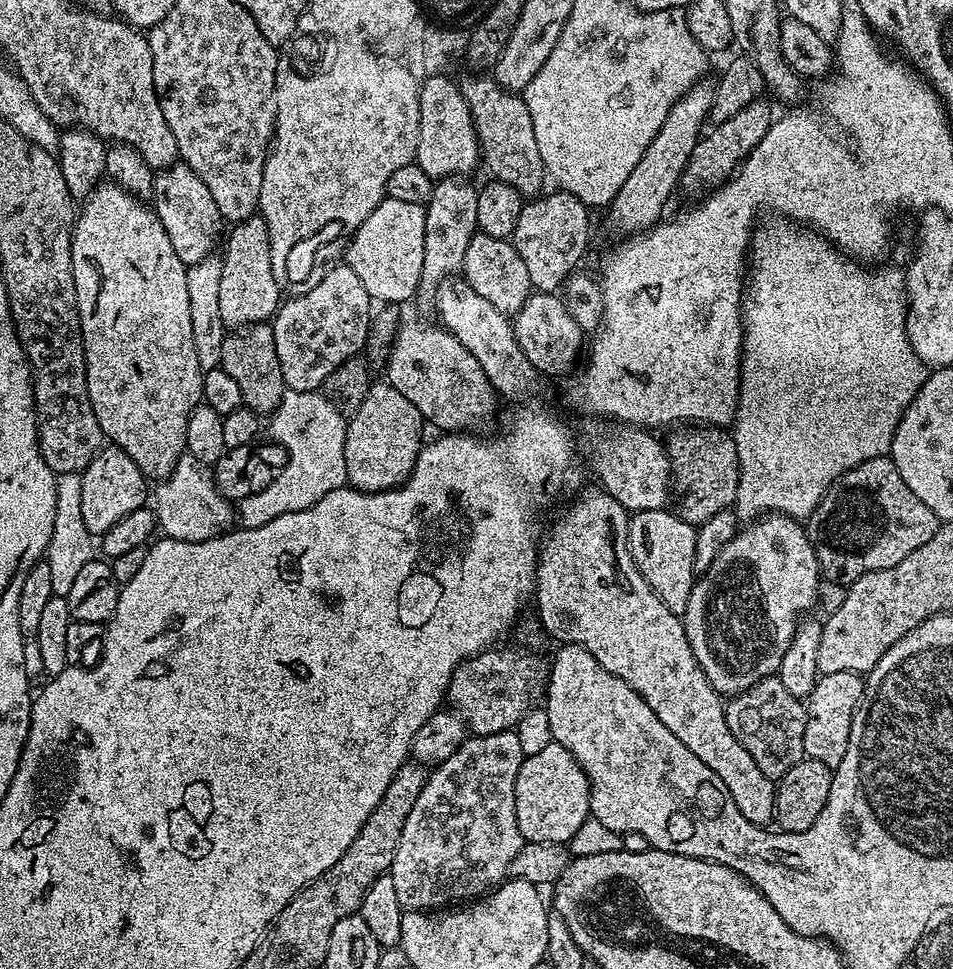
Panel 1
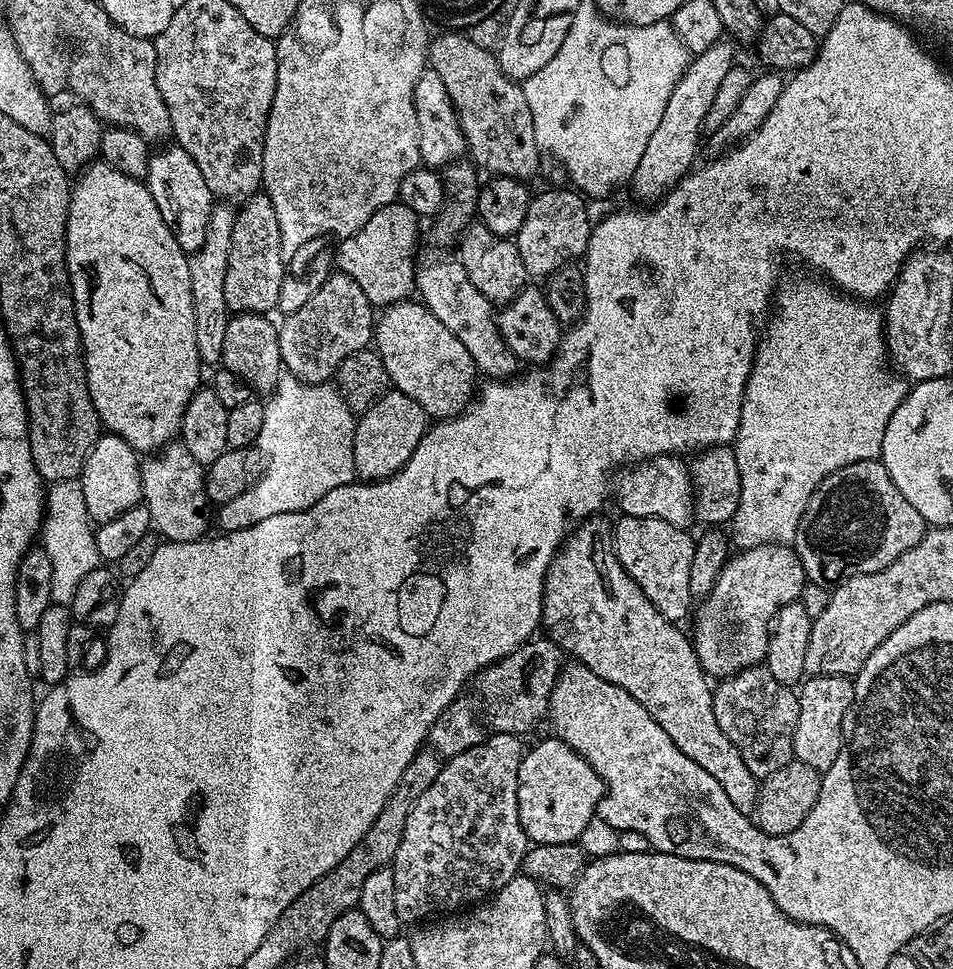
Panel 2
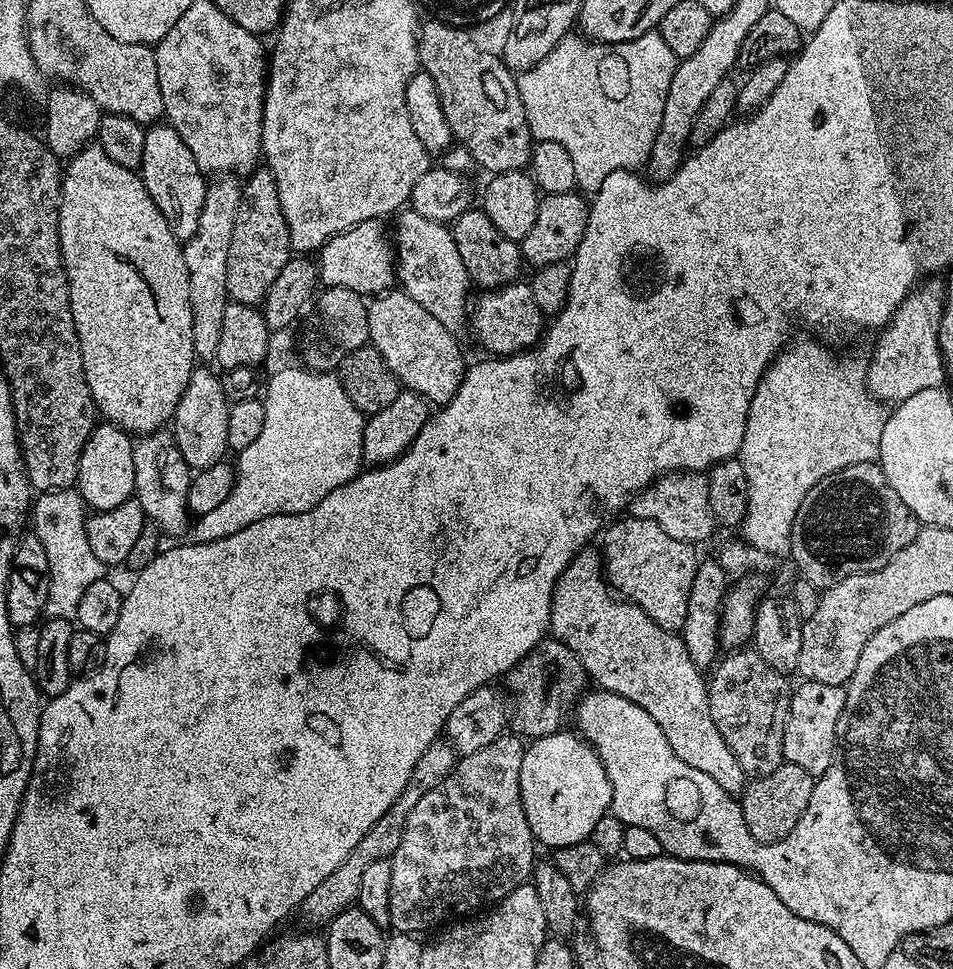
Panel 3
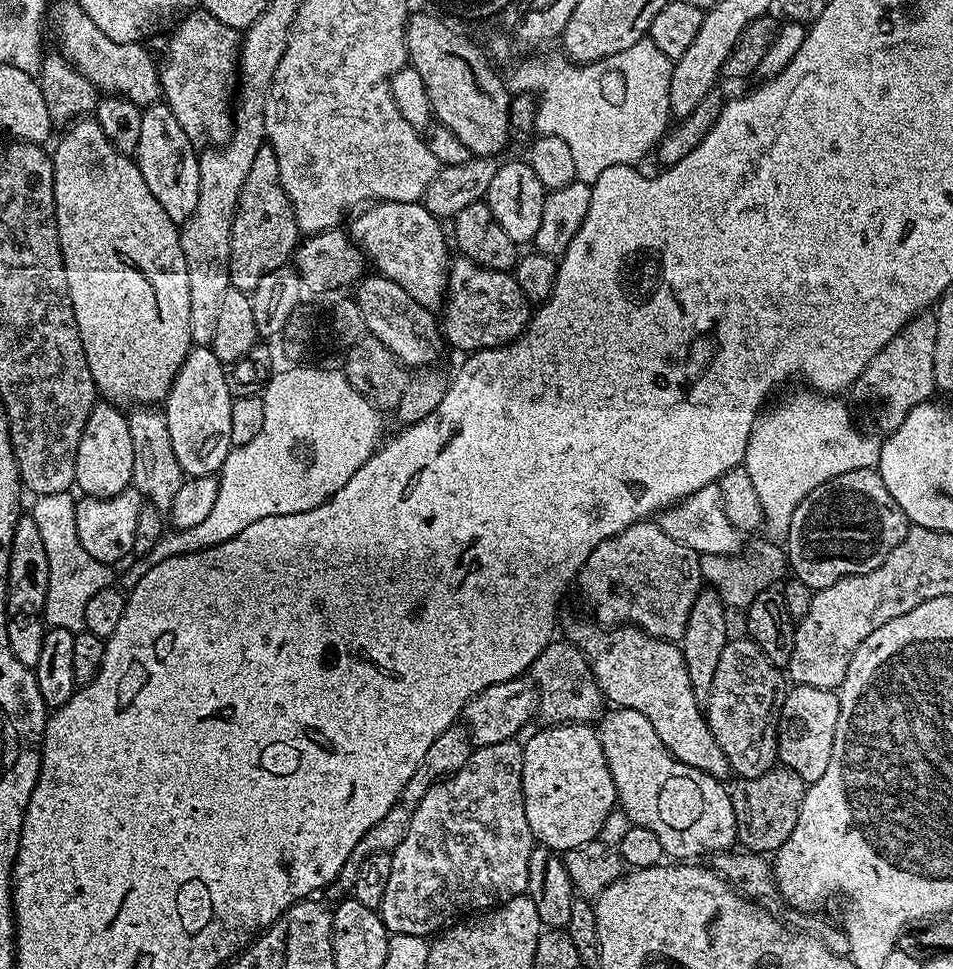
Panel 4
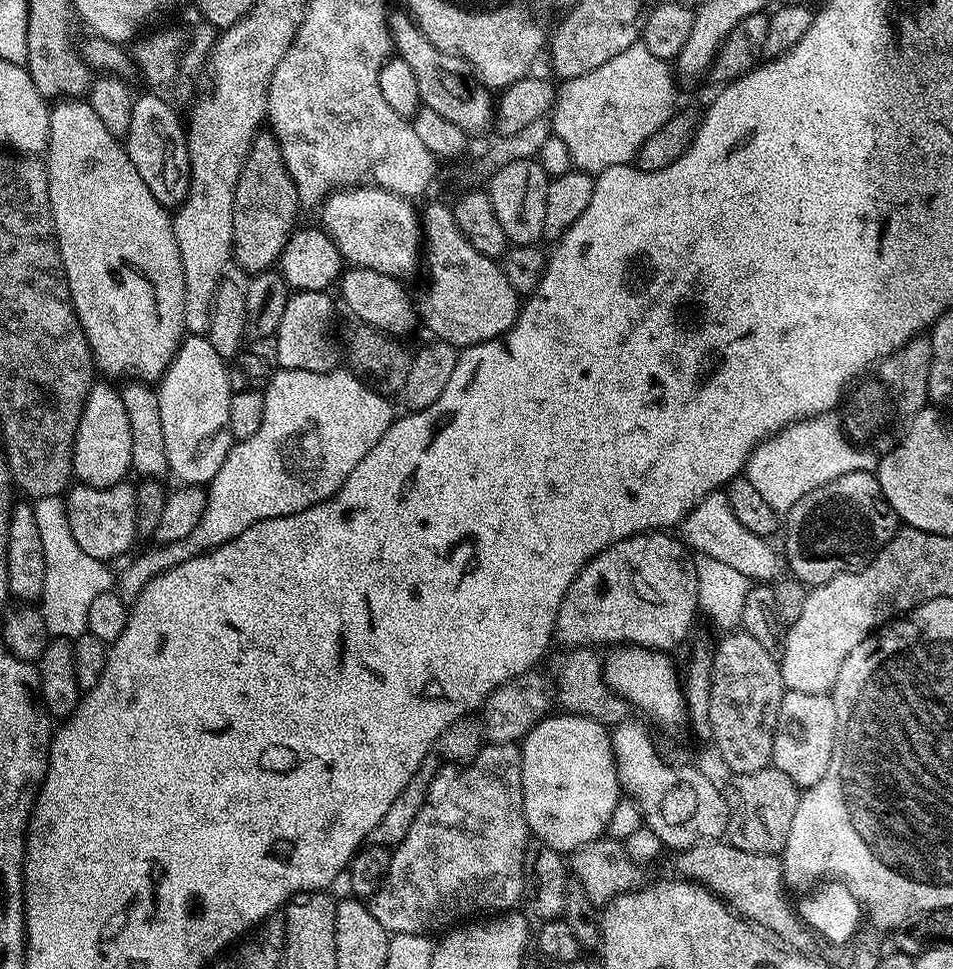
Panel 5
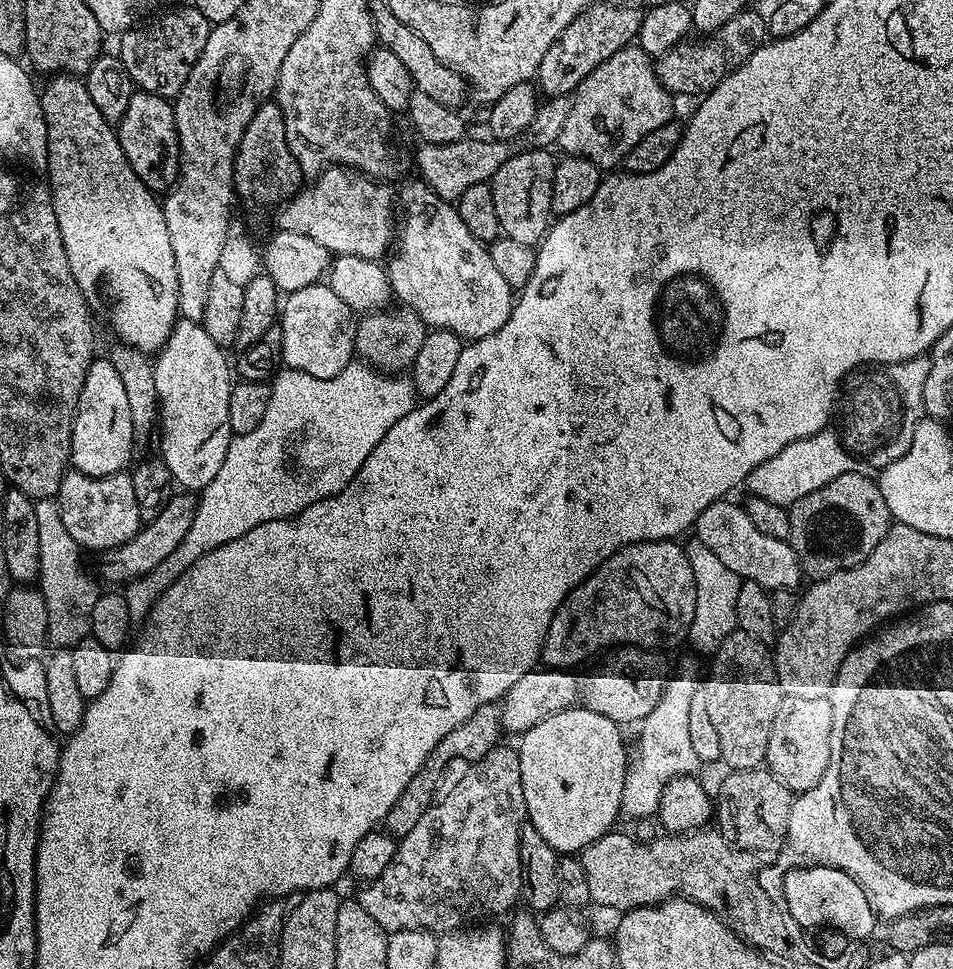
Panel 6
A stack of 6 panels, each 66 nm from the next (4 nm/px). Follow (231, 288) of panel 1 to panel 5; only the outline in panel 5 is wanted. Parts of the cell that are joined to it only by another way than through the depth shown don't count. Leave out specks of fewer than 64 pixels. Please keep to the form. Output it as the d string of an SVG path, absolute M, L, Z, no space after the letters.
M271 130L257 132L244 159L244 165L238 178L236 197L234 198L234 234L232 246L240 252L280 253L291 238L298 221L295 216L302 209L302 201L290 170L282 158L280 143Z

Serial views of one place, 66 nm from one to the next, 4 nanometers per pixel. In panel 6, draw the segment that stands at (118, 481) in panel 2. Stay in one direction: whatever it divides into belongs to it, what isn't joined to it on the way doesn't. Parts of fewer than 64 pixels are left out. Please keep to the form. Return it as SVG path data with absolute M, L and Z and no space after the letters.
M106 358L93 359L92 365L86 370L86 382L82 386L82 394L76 407L72 427L71 467L87 476L115 476L123 473L129 467L128 459L132 456L135 435L136 431L130 422L130 405L126 399L126 389L122 386L120 372L114 370L114 366Z

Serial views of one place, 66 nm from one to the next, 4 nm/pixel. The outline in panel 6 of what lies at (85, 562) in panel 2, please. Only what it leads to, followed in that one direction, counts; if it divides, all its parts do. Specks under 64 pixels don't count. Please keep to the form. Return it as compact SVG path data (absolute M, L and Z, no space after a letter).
M55 499L38 500L35 501L35 506L38 514L38 554L40 555L38 587L46 602L48 642L53 649L70 650L91 633L90 614L94 614L94 602L98 602L102 588L95 579L92 581L84 573L84 564L80 561L82 549L74 542L74 538L70 538L66 526L62 526L59 503Z

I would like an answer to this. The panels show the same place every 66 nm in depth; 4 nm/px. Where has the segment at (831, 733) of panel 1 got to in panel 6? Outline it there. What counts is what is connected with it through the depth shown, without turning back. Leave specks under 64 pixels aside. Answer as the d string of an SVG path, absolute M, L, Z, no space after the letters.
M785 696L774 714L774 726L770 726L770 746L766 746L766 768L785 784L793 794L809 792L818 786L826 766L830 762L830 730L834 726L834 714L827 696L822 698L794 698Z

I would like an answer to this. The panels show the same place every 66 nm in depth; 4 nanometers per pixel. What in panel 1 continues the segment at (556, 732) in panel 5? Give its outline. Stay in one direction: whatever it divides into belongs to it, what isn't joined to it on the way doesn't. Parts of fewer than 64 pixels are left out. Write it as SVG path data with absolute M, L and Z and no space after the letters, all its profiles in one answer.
M548 742L545 748L525 755L516 779L516 817L518 830L530 844L554 842L567 845L578 826L589 819L588 779L578 762L562 745Z

